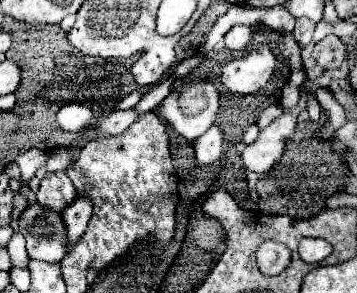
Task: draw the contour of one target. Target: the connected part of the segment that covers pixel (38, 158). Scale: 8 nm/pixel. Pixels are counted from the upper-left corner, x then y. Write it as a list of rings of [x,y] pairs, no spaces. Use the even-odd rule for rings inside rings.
[[[31,147],[29,151],[25,151],[23,155],[17,157],[17,165],[19,165],[21,177],[23,177],[21,192],[25,194],[28,199],[27,207],[30,207],[36,202],[36,195],[28,186],[29,179],[31,179],[31,177],[35,175],[35,171],[37,171],[41,165],[45,165],[45,163],[47,163],[47,153],[45,153],[43,149],[39,149],[39,147]]]

